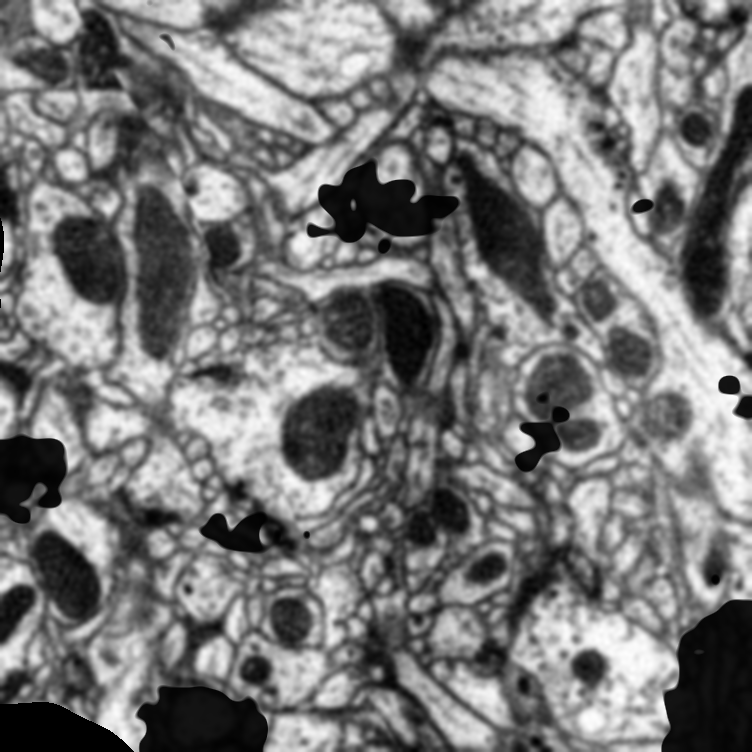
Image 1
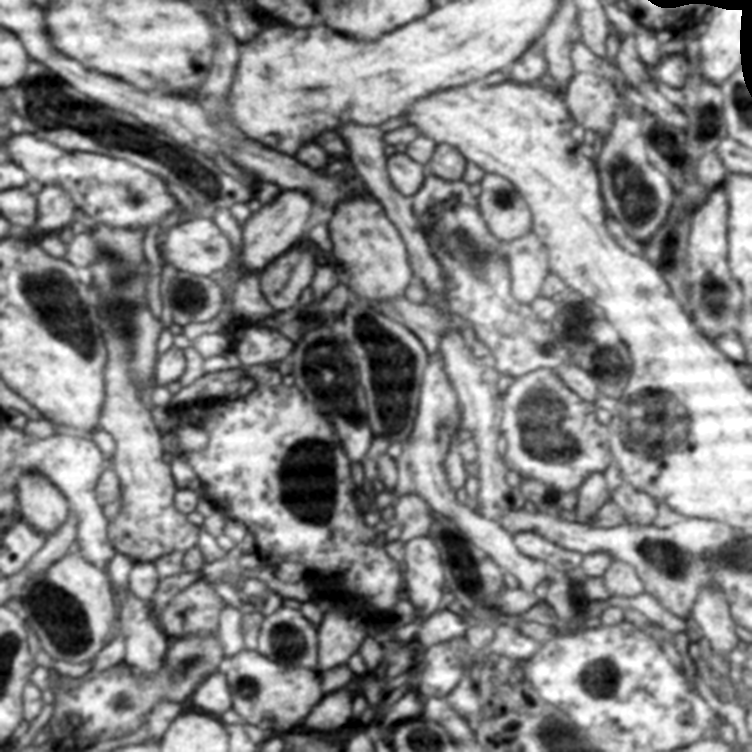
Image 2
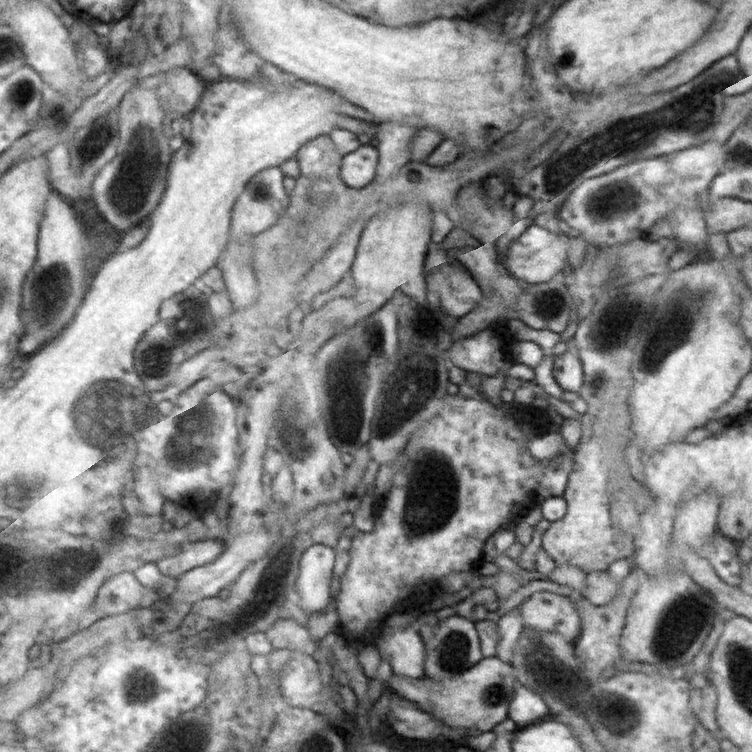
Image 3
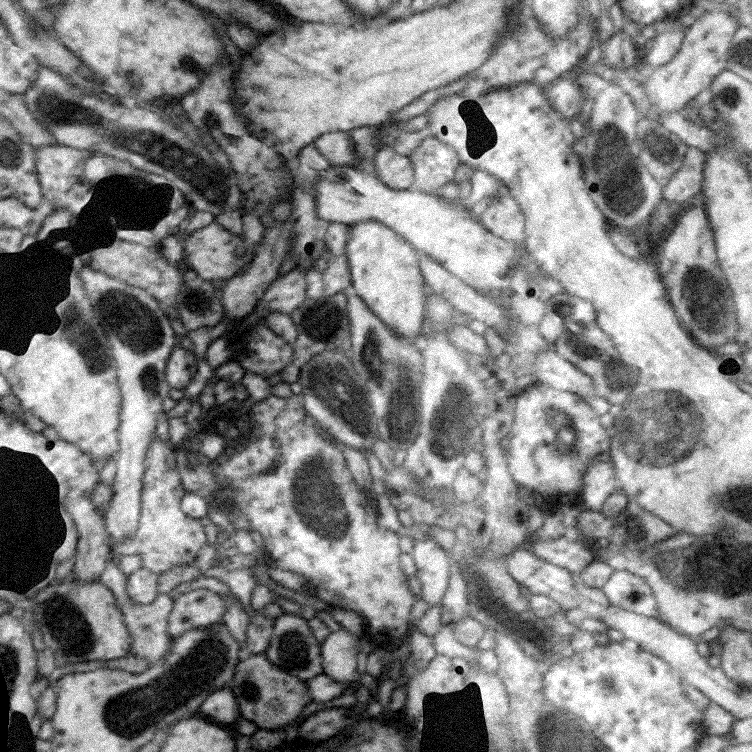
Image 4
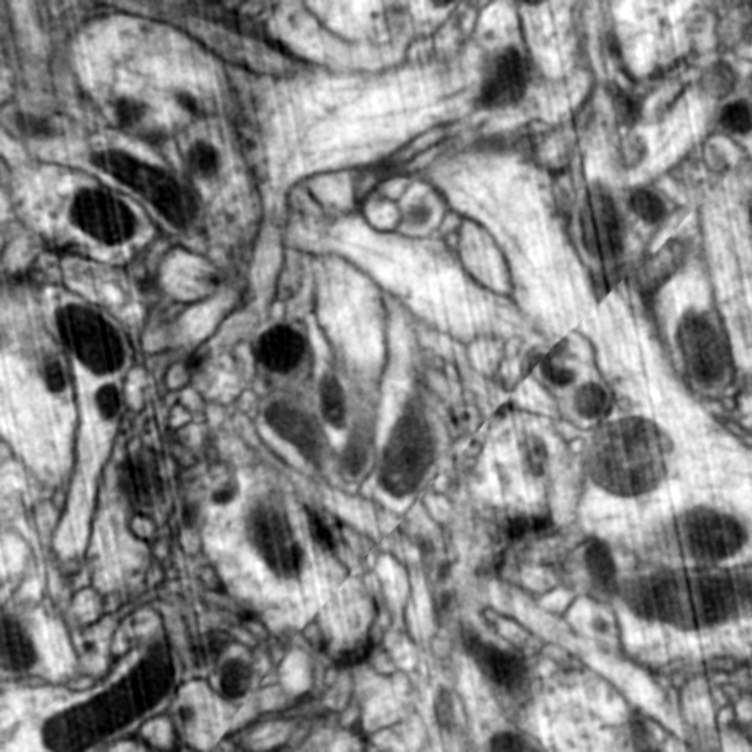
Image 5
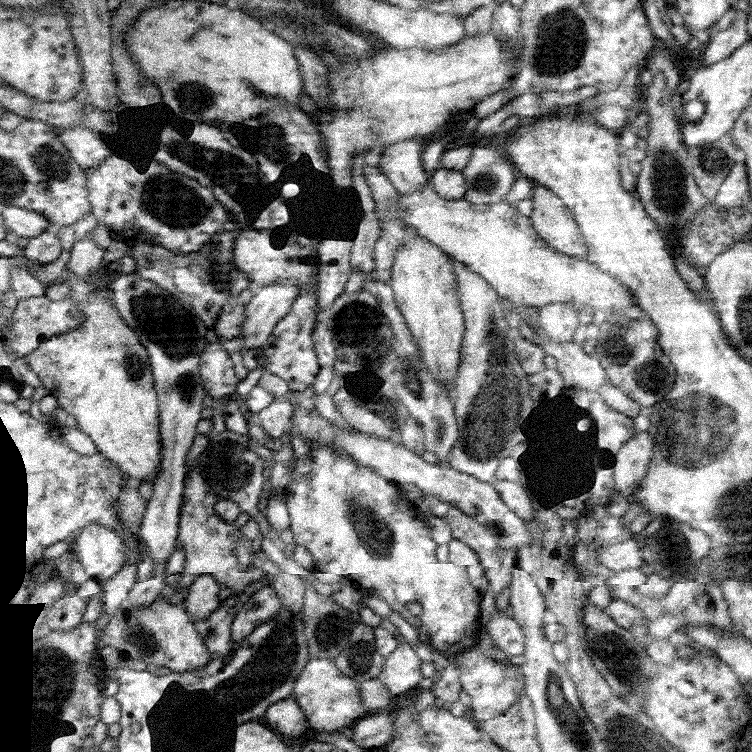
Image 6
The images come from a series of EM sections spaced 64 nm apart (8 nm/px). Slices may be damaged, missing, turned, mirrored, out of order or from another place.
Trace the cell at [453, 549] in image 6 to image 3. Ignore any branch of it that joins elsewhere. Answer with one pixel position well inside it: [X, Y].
[314, 571]

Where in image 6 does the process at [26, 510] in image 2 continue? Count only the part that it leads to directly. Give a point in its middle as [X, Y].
[102, 553]

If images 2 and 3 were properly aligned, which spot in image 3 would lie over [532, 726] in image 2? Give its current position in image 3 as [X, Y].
[206, 734]

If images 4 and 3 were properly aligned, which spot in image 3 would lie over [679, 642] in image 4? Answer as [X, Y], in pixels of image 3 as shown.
[69, 645]

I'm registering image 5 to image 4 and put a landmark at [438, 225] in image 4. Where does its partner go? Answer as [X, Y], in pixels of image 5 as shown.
[423, 271]

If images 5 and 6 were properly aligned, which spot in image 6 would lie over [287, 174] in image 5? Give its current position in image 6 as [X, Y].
[353, 150]

